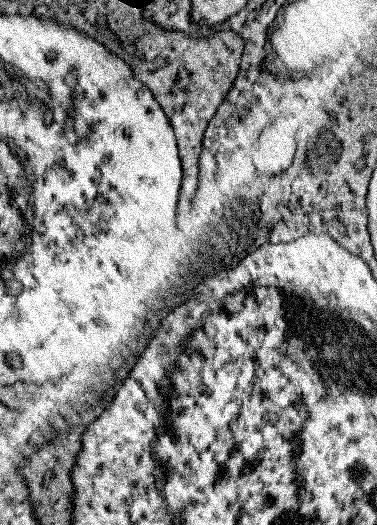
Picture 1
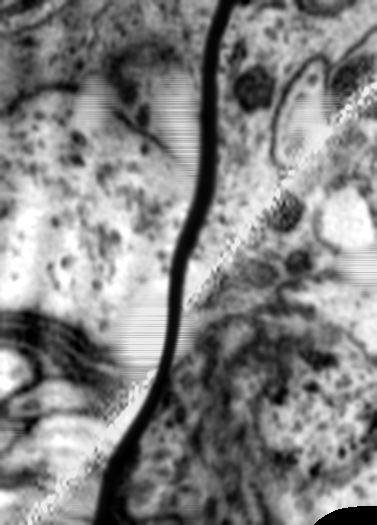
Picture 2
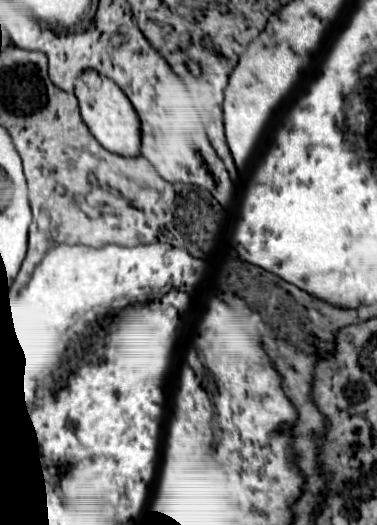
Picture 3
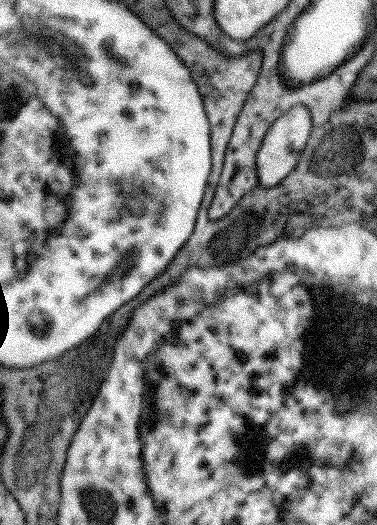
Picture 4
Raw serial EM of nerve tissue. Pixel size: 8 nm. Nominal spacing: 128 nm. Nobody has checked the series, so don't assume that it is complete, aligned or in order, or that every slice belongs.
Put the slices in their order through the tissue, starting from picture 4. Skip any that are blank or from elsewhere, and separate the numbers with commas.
4, 1, 3, 2

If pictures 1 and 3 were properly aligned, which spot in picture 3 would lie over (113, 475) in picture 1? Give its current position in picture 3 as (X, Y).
(286, 427)

